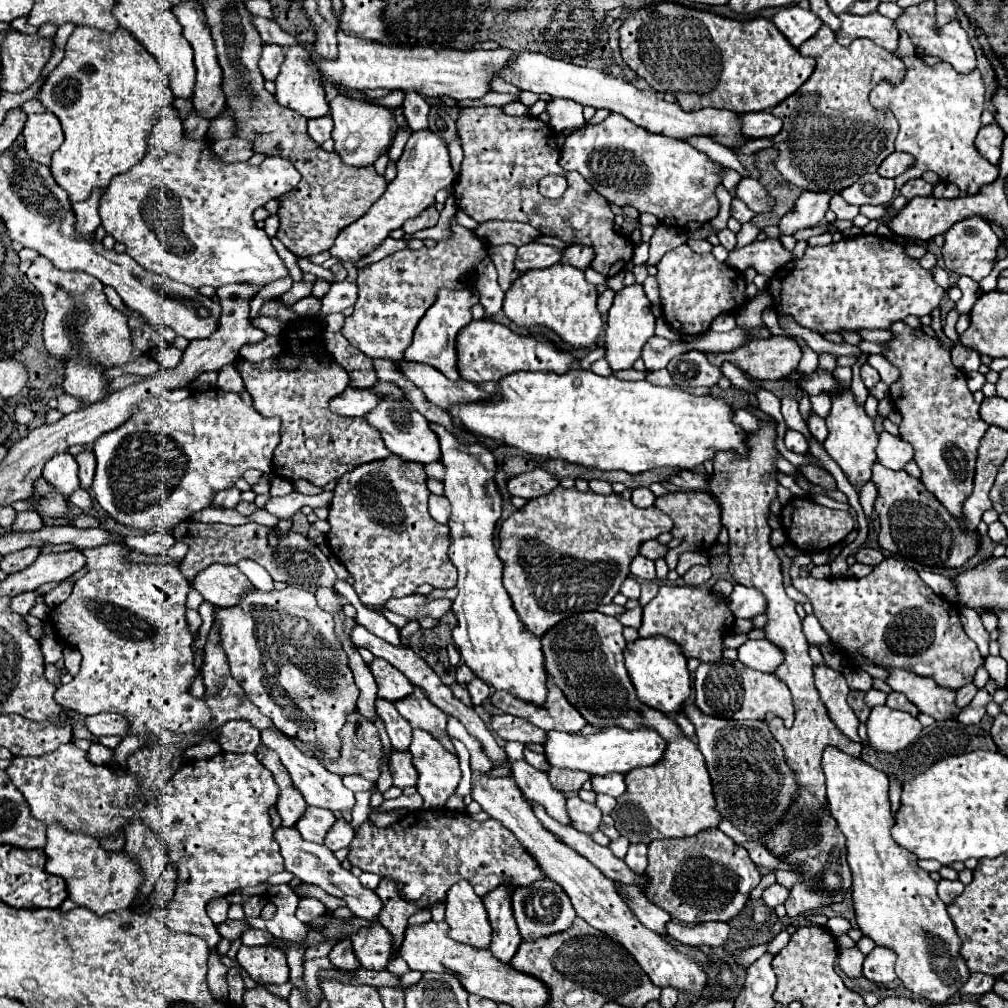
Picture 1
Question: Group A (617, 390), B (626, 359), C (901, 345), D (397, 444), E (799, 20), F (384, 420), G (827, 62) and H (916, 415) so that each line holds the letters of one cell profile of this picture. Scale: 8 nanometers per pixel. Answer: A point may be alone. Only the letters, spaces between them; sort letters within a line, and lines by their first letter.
A
B
C H
D F
E
G

